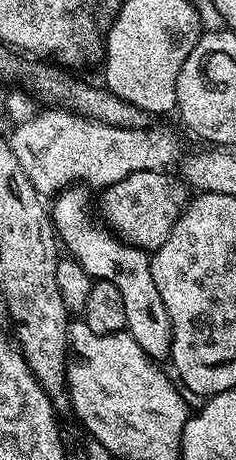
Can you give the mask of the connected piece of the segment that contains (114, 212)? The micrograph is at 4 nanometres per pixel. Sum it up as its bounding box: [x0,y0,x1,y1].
[99,170,191,254]

